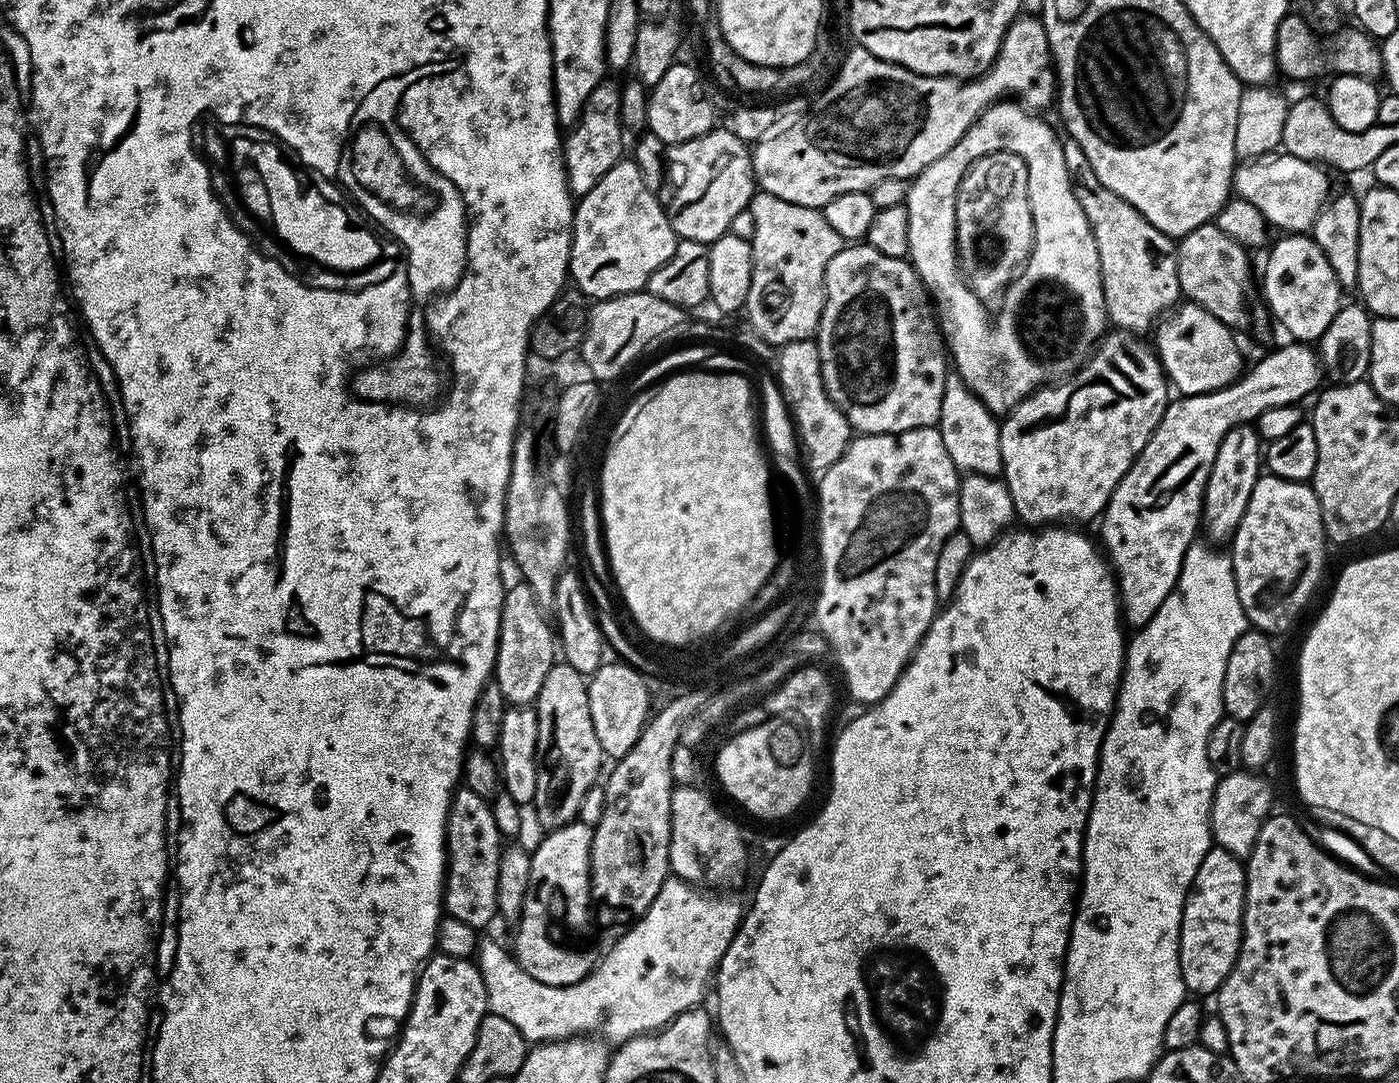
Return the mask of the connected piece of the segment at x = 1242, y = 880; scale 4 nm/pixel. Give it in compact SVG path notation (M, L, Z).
M1211 847L1198 864L1198 874L1194 874L1188 895L1183 897L1180 913L1180 969L1184 987L1189 993L1208 992L1215 994L1222 982L1230 974L1240 953L1240 939L1244 933L1244 887L1246 886L1246 864L1241 857L1230 854L1218 847Z

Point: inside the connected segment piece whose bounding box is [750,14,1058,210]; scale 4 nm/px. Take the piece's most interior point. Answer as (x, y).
(877, 120)

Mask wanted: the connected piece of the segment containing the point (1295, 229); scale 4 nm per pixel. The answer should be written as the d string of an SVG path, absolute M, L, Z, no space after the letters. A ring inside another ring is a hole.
M1267 154L1237 163L1234 192L1259 210L1273 229L1281 228L1284 234L1304 234L1330 199L1327 174L1319 163L1287 154Z

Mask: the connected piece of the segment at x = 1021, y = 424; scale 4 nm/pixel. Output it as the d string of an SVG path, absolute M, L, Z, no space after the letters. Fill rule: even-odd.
M1112 330L1101 339L1088 359L1067 377L1063 382L1053 383L1051 386L1039 388L1037 392L1031 392L1024 401L1012 409L1003 417L1000 425L1000 441L1002 442L1002 466L1004 471L1002 479L1010 490L1010 498L1014 502L1014 510L1017 517L1028 526L1084 526L1087 520L1095 521L1103 513L1112 497L1112 491L1122 482L1122 478L1130 470L1132 461L1138 458L1138 454L1150 442L1158 422L1164 416L1170 403L1170 385L1164 374L1164 367L1160 365L1160 357L1156 355L1151 347L1143 344L1139 335L1123 330Z

